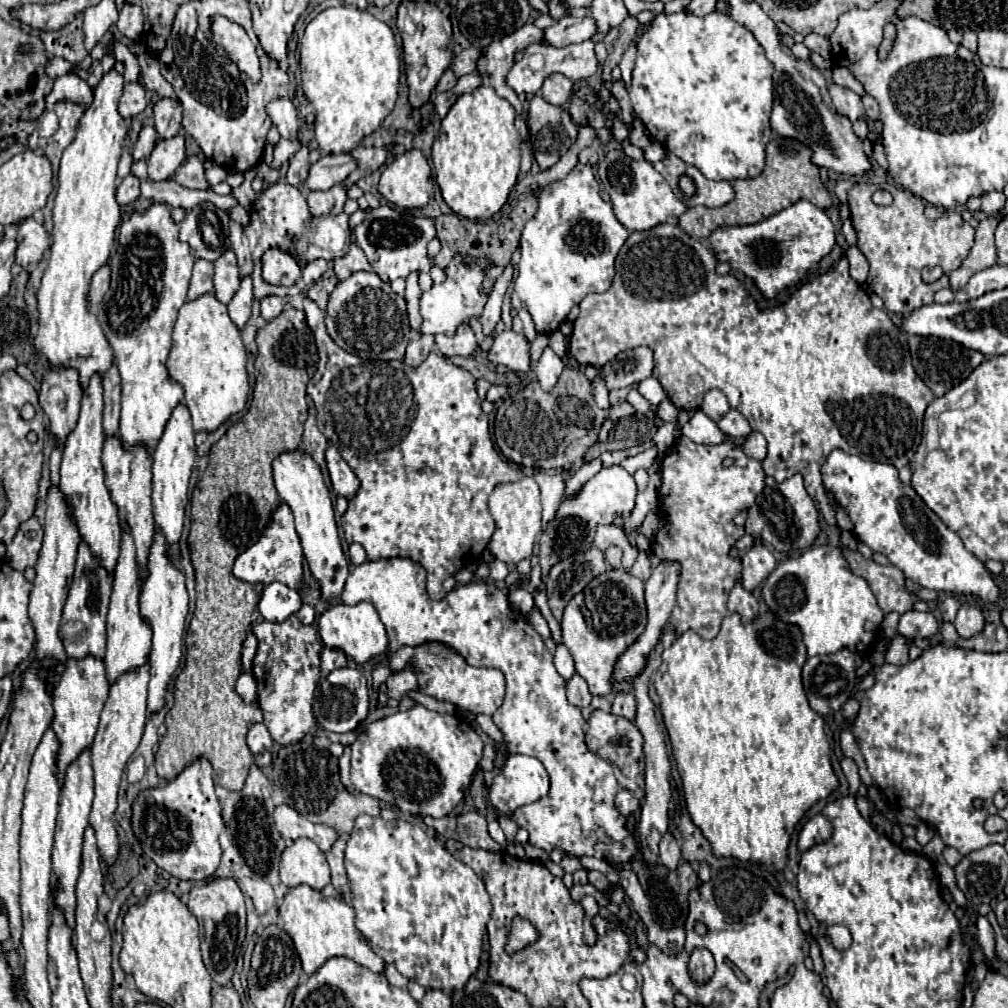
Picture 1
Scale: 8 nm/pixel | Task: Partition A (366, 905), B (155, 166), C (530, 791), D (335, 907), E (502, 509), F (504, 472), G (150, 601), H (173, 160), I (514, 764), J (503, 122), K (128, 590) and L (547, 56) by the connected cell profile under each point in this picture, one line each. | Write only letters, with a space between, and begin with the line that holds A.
A
B H
C I
D
E
F
G
J
K
L

